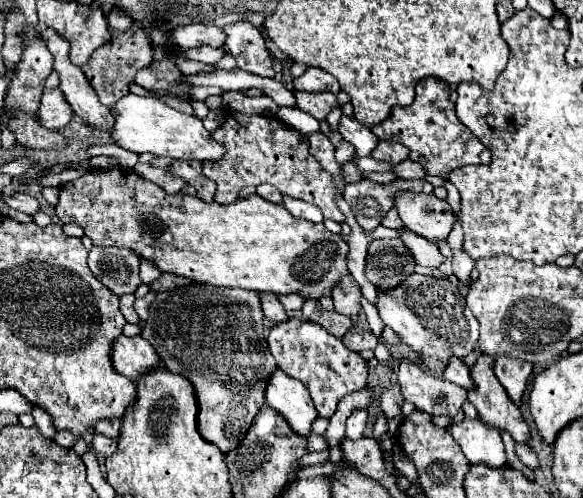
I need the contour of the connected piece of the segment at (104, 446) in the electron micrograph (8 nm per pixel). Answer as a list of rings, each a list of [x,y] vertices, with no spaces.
[[[95,435],[93,437],[93,449],[103,457],[111,457],[117,451],[117,441],[103,437],[103,435]]]

